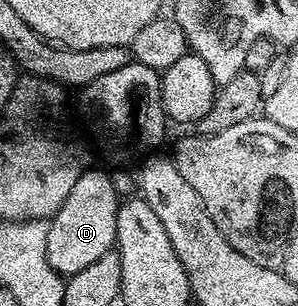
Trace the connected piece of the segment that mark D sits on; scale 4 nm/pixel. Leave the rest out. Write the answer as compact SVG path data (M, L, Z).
M90 167L80 175L80 179L76 179L68 199L64 199L62 206L48 221L48 263L63 278L72 276L76 271L84 271L84 267L100 259L100 255L115 248L119 204L118 192L116 187L112 187L112 179L107 170Z

